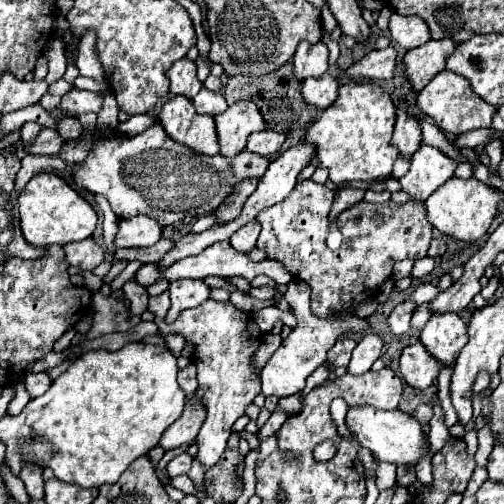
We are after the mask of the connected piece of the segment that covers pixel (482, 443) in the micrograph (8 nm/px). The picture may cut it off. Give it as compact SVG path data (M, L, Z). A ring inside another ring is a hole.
M482 426L478 430L478 450L474 454L478 466L486 466L486 458L490 456L492 446L494 446L494 434L492 434L492 430L488 426Z

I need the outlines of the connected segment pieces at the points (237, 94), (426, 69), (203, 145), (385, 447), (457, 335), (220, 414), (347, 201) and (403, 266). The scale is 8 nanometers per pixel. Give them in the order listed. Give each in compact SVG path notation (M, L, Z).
M286 62L282 68L266 74L266 76L230 76L224 84L224 98L228 104L234 104L242 98L250 98L258 104L262 110L262 116L266 120L266 128L280 132L286 136L286 146L296 146L300 140L304 140L306 128L314 118L318 118L318 110L310 106L302 96L302 82L292 72L292 62Z
M442 38L442 40L430 40L424 46L418 46L418 48L412 48L406 52L406 56L404 56L406 74L418 92L438 72L442 72L446 68L446 60L456 50L456 46L458 44L452 42L450 38Z
M174 96L166 100L158 114L158 120L176 142L182 142L202 154L220 152L212 116L198 114L192 106L192 100L186 100L184 96Z
M352 406L346 412L346 428L360 442L360 446L368 448L384 462L414 466L428 452L422 426L402 410L378 410L374 406Z
M434 314L420 334L420 342L432 358L452 366L458 350L466 344L466 324L458 314Z
M168 294L152 296L148 310L156 316L158 334L182 334L188 344L192 344L192 362L198 368L198 384L202 390L202 402L208 410L208 418L198 434L198 460L204 468L214 466L220 460L226 440L230 436L232 424L246 412L246 408L260 394L260 376L254 372L254 354L262 344L262 332L254 322L252 314L238 310L232 302L216 302L206 300L202 306L184 310L176 324L166 324L164 316L170 308Z
M344 188L336 192L336 200L332 204L332 214L340 214L342 210L358 204L364 198L364 190L358 188Z
M412 259L397 262L393 268L392 278L394 277L395 280L400 280L410 277L414 262L415 260Z

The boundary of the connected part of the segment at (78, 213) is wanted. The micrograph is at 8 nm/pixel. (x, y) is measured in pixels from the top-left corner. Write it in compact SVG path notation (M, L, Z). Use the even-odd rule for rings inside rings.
M48 172L36 174L20 192L18 204L20 204L20 228L24 238L32 246L40 246L40 248L52 244L66 246L70 242L80 242L90 238L92 232L96 230L98 216L94 208L56 174L48 174Z

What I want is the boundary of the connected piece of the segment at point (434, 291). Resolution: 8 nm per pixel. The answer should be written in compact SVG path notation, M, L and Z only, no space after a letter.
M420 284L420 286L410 294L408 300L414 300L416 304L424 304L424 302L430 302L432 298L436 298L440 292L441 290L438 289L438 286L434 286L434 284Z

